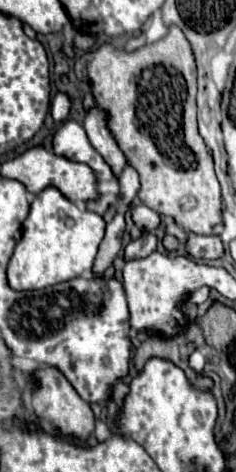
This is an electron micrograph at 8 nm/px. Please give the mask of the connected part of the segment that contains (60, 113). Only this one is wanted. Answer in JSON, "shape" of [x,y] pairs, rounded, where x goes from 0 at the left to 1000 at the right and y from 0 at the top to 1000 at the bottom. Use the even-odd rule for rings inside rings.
{"shape":[[[242,197],[233,214],[225,214],[225,252],[233,252],[233,256],[267,256],[267,252],[284,252],[284,244],[292,244],[292,227],[301,227],[292,206],[284,206],[275,197]]]}

